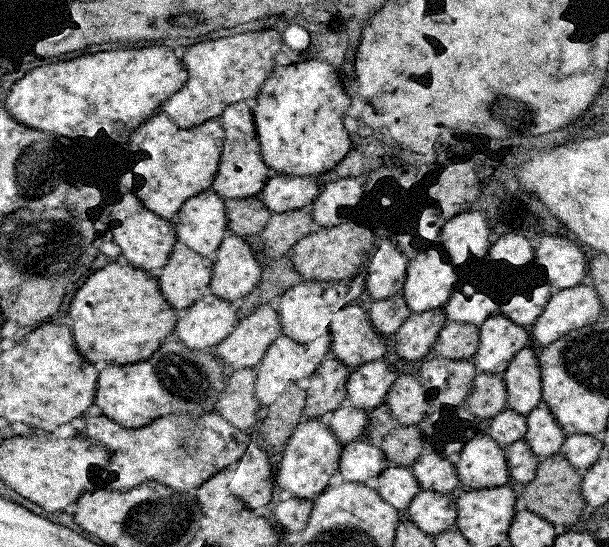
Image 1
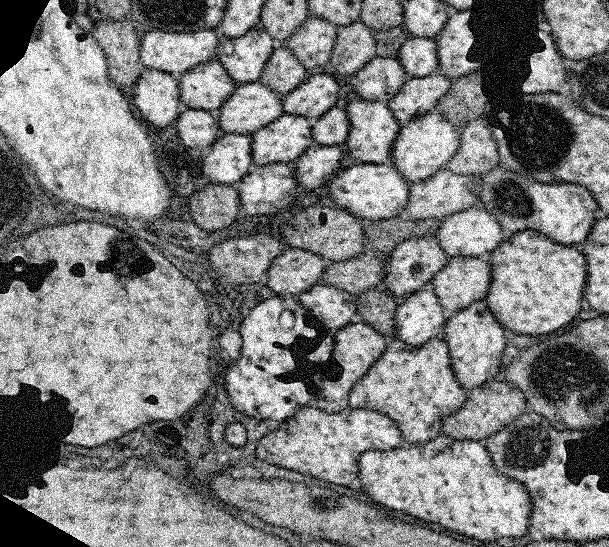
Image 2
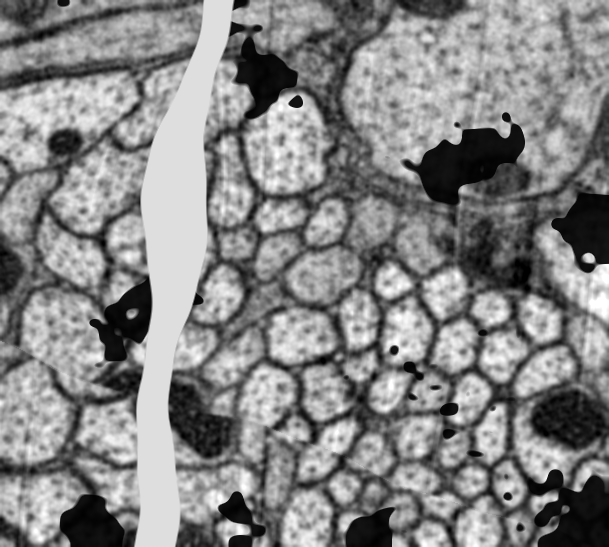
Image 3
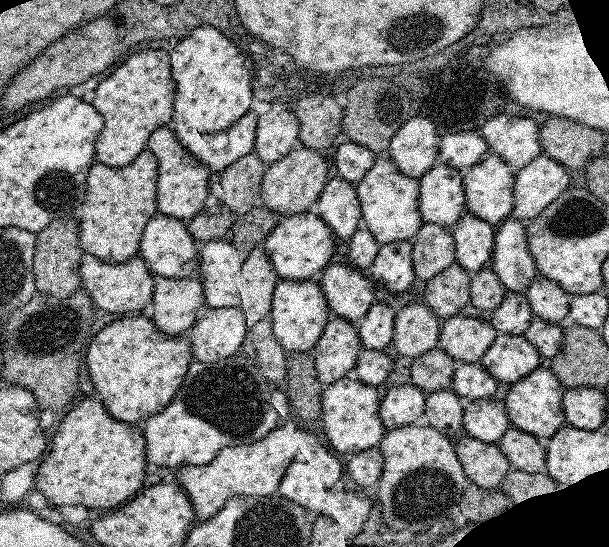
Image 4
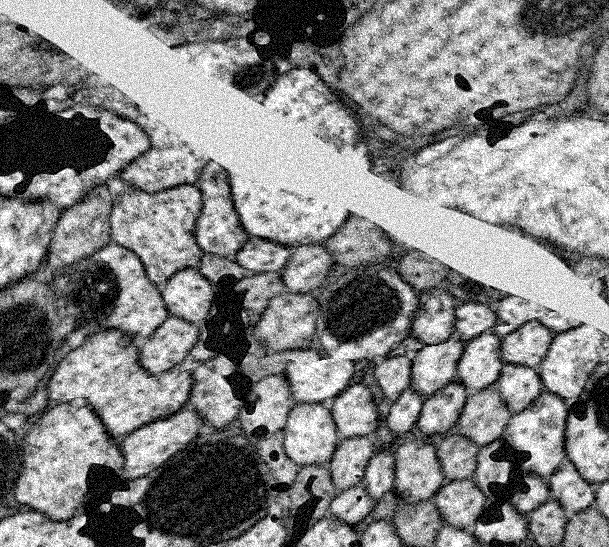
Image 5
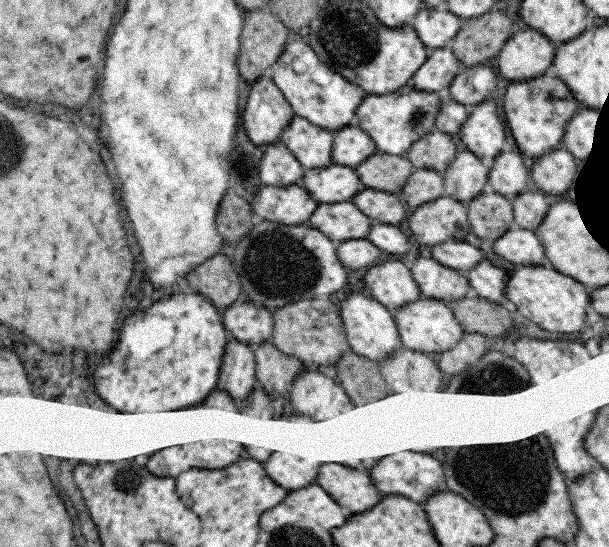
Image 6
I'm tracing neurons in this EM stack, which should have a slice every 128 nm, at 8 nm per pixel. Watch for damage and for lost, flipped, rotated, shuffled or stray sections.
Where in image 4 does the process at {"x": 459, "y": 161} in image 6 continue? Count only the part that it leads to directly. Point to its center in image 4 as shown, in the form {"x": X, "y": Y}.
{"x": 462, "y": 338}

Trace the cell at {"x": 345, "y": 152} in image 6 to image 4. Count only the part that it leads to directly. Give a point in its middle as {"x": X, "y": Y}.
{"x": 473, "y": 238}

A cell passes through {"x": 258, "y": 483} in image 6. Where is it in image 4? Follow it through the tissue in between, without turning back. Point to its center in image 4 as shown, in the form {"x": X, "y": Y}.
{"x": 120, "y": 203}

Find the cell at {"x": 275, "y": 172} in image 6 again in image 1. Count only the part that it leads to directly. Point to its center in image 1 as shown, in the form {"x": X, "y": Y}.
{"x": 511, "y": 253}

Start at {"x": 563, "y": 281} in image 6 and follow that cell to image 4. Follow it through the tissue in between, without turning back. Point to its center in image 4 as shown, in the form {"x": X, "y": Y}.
{"x": 351, "y": 414}

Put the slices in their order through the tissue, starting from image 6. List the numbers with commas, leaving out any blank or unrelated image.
6, 5, 2, 1, 3, 4

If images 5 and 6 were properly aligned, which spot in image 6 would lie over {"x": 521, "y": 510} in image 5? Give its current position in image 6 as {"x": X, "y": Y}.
{"x": 458, "y": 106}

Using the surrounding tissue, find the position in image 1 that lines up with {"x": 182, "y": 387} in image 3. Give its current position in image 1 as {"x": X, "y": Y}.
{"x": 215, "y": 357}

